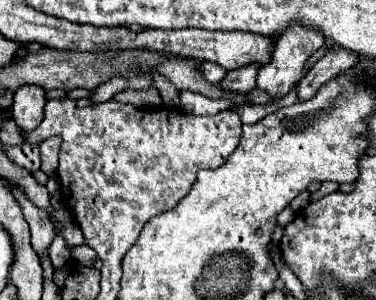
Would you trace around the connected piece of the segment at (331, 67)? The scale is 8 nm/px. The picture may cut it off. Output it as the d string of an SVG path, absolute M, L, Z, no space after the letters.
M333 46L299 82L299 100L309 100L315 96L315 92L331 78L339 76L341 72L353 68L359 62L359 54L343 50L341 46Z

